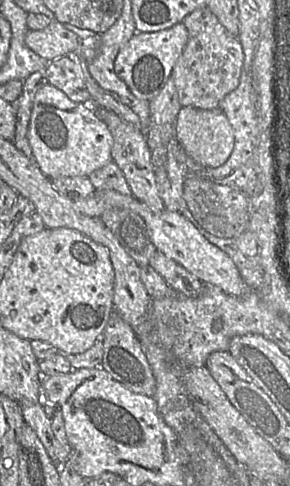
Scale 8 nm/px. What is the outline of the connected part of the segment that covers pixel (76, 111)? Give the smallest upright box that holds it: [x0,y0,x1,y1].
[28,84,113,180]

